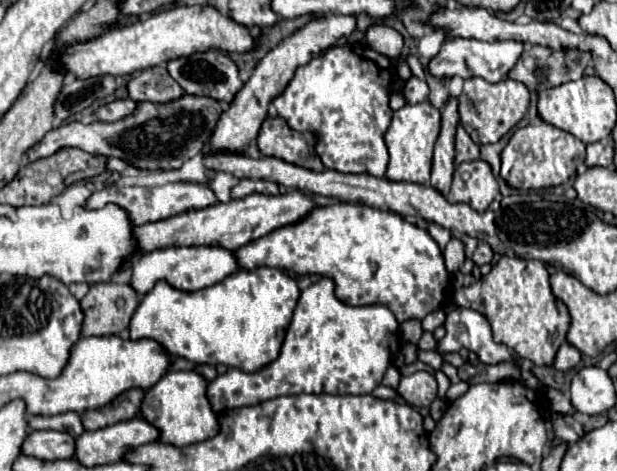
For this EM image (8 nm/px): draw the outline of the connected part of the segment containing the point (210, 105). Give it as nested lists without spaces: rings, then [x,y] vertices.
[[[183,96],[179,100],[167,102],[167,104],[153,104],[153,102],[139,102],[137,110],[133,116],[127,116],[123,120],[105,124],[105,122],[95,122],[95,124],[63,124],[55,130],[49,130],[43,140],[35,146],[31,146],[25,154],[27,162],[35,162],[39,158],[51,156],[61,148],[75,146],[81,148],[93,156],[107,156],[107,158],[123,158],[129,164],[137,168],[147,168],[147,170],[177,170],[199,154],[203,150],[203,140],[209,136],[211,128],[215,126],[219,114],[221,114],[221,104],[213,98],[207,96]]]

